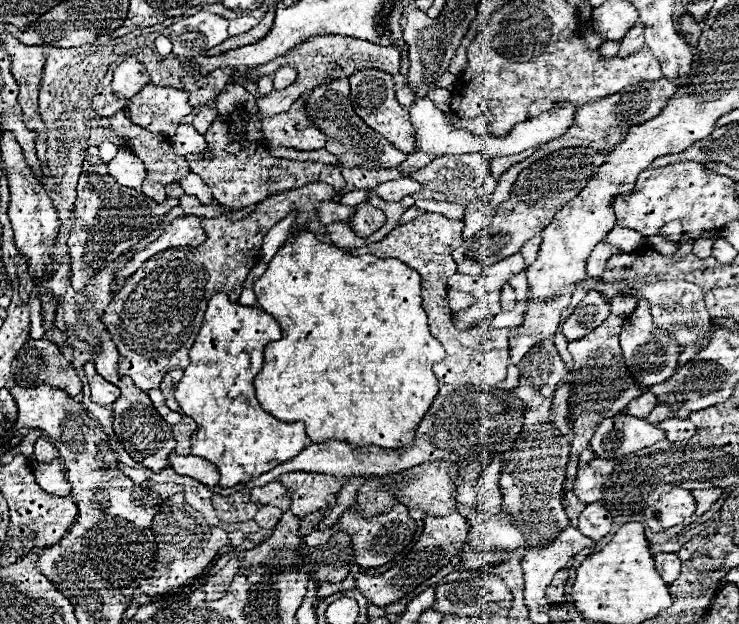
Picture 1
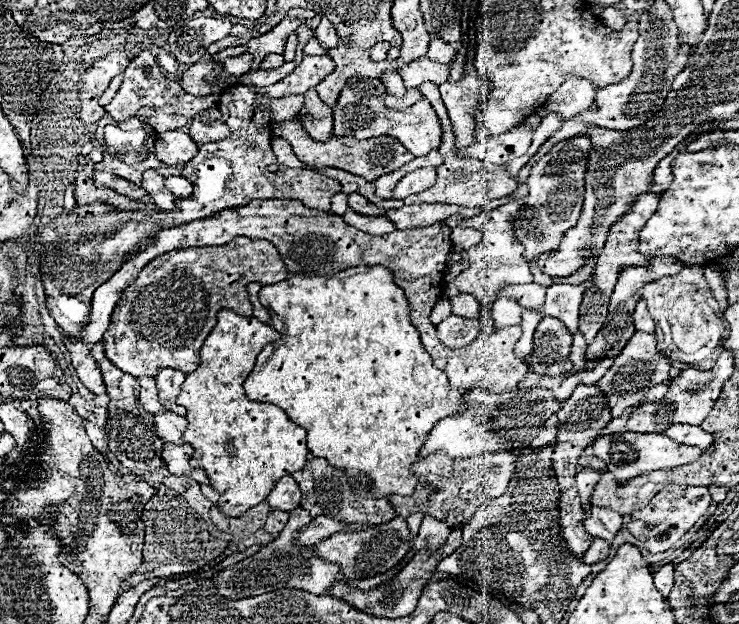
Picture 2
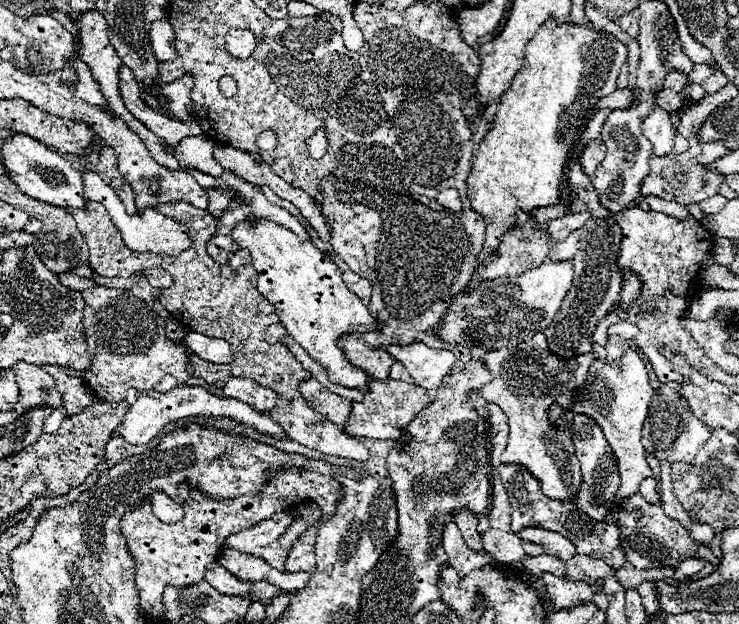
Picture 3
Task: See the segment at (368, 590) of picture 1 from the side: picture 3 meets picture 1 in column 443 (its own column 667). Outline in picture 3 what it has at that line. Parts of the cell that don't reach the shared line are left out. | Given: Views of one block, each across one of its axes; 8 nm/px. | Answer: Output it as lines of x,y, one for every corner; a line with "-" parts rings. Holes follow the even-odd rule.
634,494
620,508
616,508
614,502
612,502
610,512
606,516
606,522
610,522
610,518
622,530
622,550
628,556
626,560
632,566
640,568
640,570
648,570
648,568
676,568
686,558
700,558
700,560
716,564
716,566
720,564
710,548
698,546
688,536
688,532
686,532
686,528
682,524
678,524
676,520
670,520
658,504
646,502
642,498
642,494

